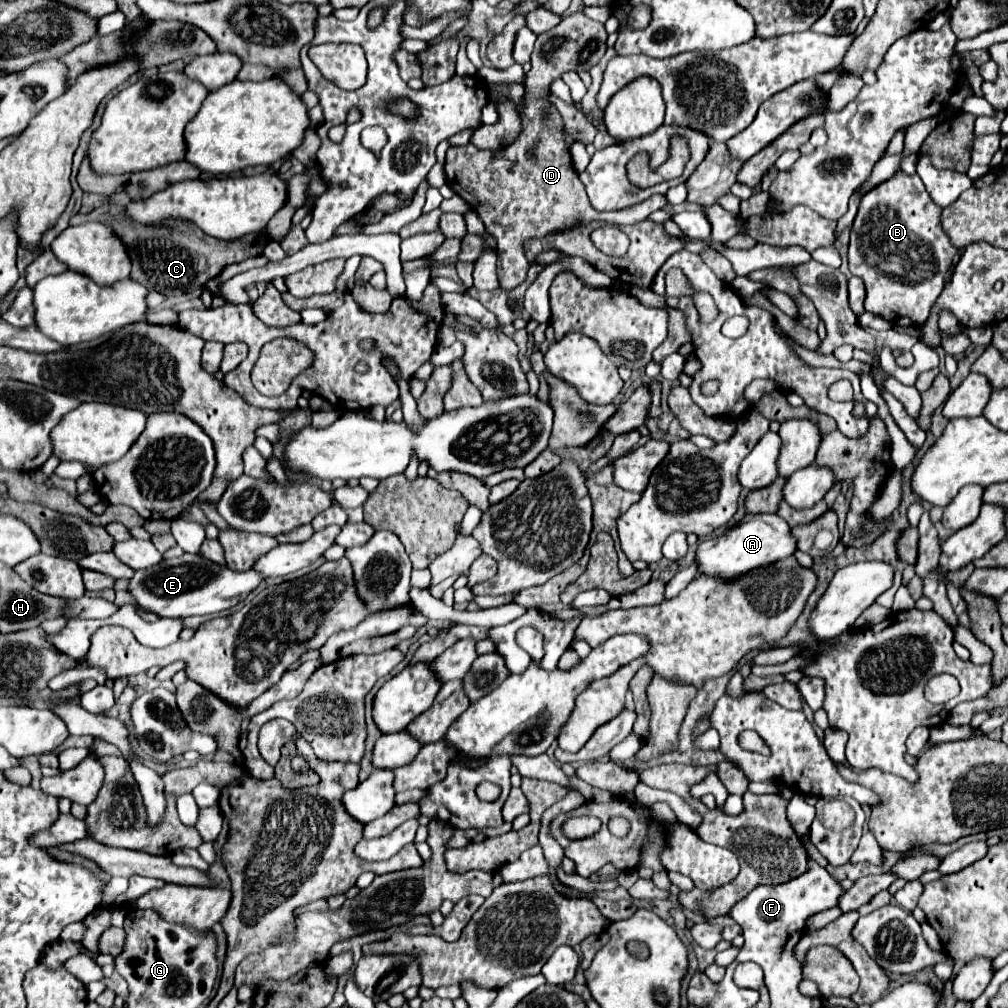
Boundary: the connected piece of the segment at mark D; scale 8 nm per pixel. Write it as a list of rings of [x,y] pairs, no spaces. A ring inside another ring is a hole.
[[[583,13],[563,17],[557,27],[541,33],[535,41],[535,49],[531,53],[531,71],[525,75],[525,99],[523,107],[519,109],[523,127],[517,139],[501,151],[483,151],[471,143],[449,147],[447,151],[445,175],[449,187],[477,211],[487,227],[487,233],[497,241],[497,277],[499,289],[503,291],[519,287],[527,277],[531,263],[525,257],[525,241],[575,229],[591,221],[611,225],[639,223],[667,203],[663,195],[653,195],[639,205],[613,213],[599,213],[591,207],[585,187],[573,167],[565,141],[563,117],[547,95],[551,93],[551,83],[563,73],[579,73],[597,65],[605,53],[605,41],[607,31],[603,23],[597,23]]]

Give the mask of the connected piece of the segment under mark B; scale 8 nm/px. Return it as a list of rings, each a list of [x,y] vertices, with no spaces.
[[[897,169],[887,181],[863,195],[859,213],[851,227],[847,257],[851,275],[863,279],[867,289],[865,311],[873,311],[875,315],[881,315],[889,319],[889,323],[901,327],[917,327],[927,321],[931,305],[943,289],[945,275],[953,263],[953,255],[957,253],[957,249],[953,249],[949,237],[941,229],[941,211],[943,209],[931,201],[925,185],[921,183],[921,177],[917,173],[907,175],[903,169]]]

